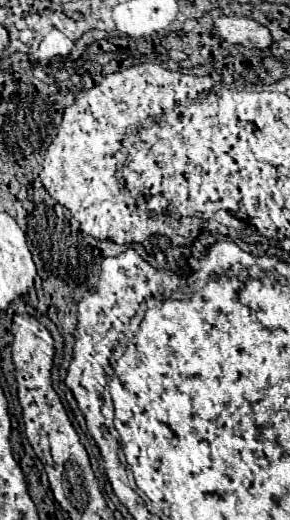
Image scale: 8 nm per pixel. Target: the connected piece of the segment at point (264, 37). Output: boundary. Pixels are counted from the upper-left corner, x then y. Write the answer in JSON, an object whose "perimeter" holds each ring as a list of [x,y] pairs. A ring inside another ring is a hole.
{"perimeter":[[[219,16],[215,20],[213,34],[231,44],[241,44],[245,48],[255,48],[255,50],[265,50],[273,44],[271,32],[251,18]]]}

